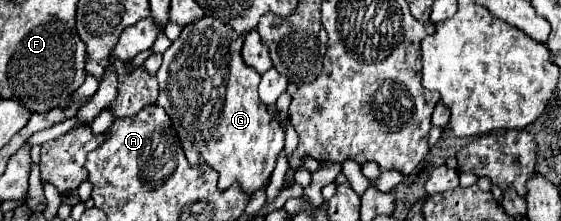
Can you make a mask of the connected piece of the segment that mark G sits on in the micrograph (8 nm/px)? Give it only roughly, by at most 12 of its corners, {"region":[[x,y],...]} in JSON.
{"region":[[184,26],[156,74],[190,166],[252,198],[284,130],[242,36]]}

